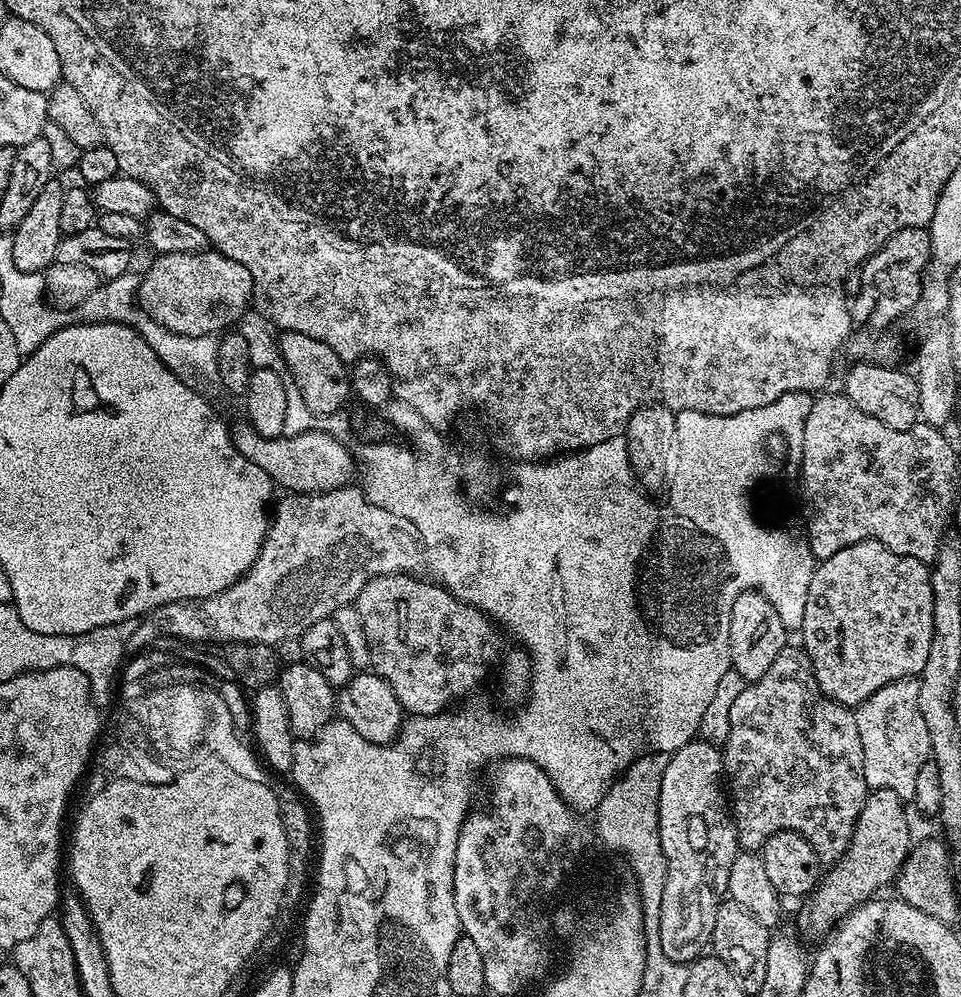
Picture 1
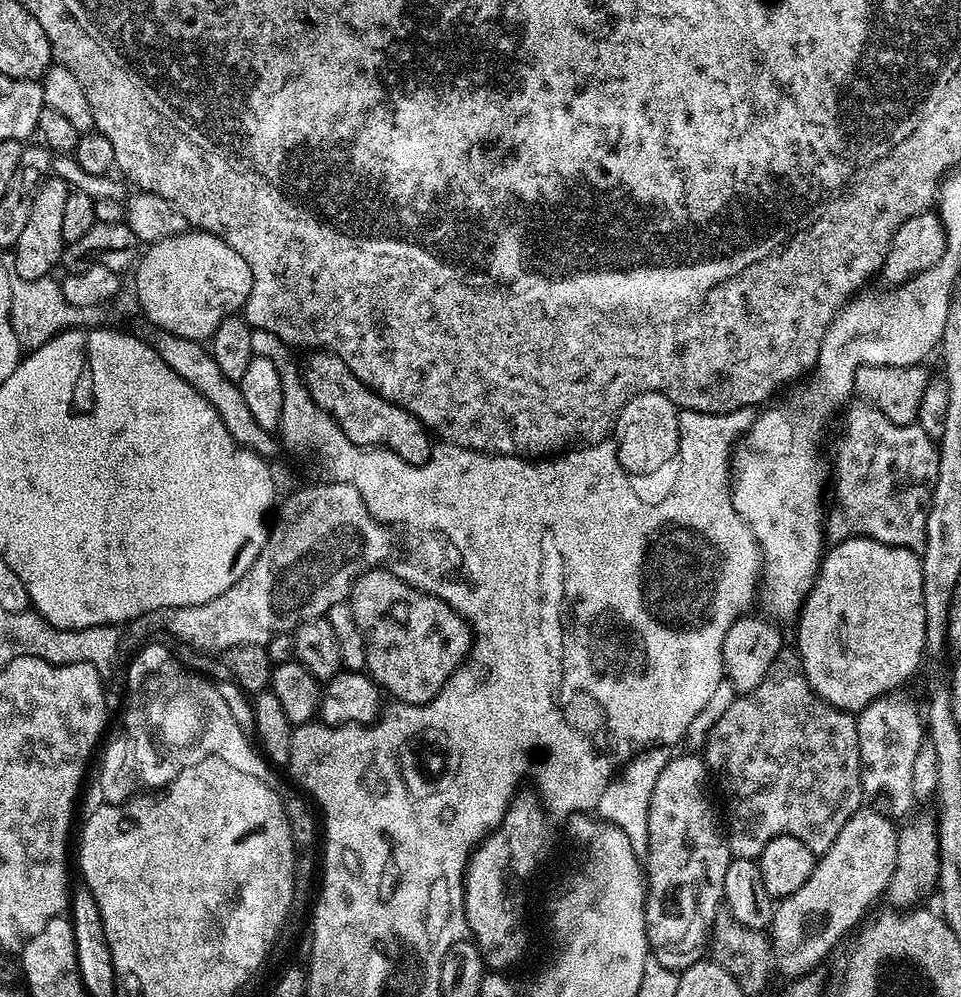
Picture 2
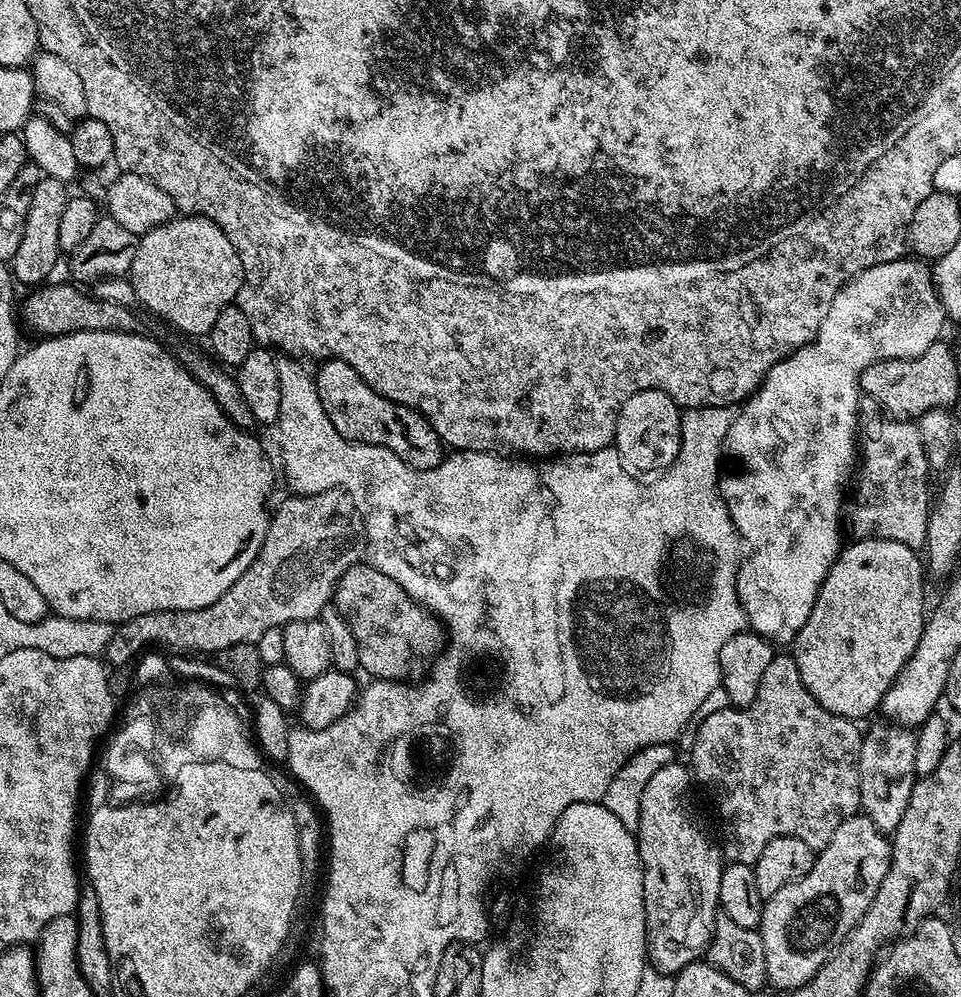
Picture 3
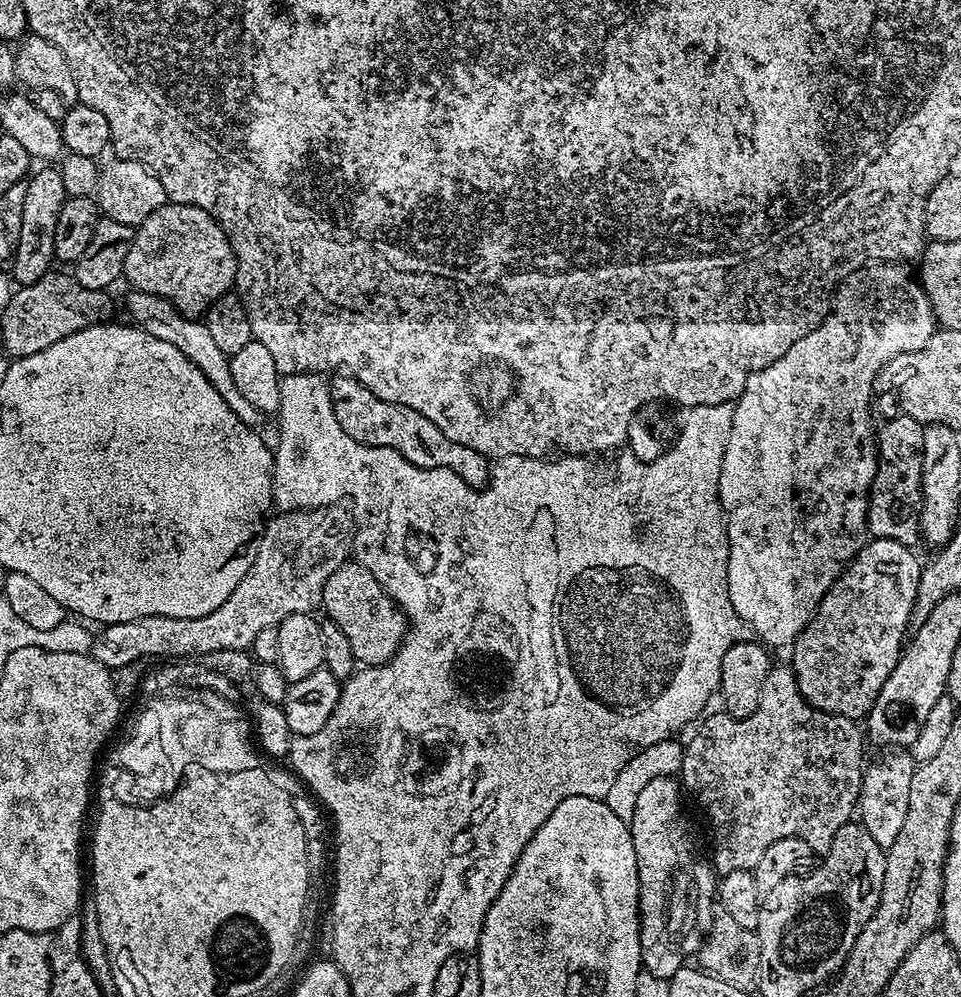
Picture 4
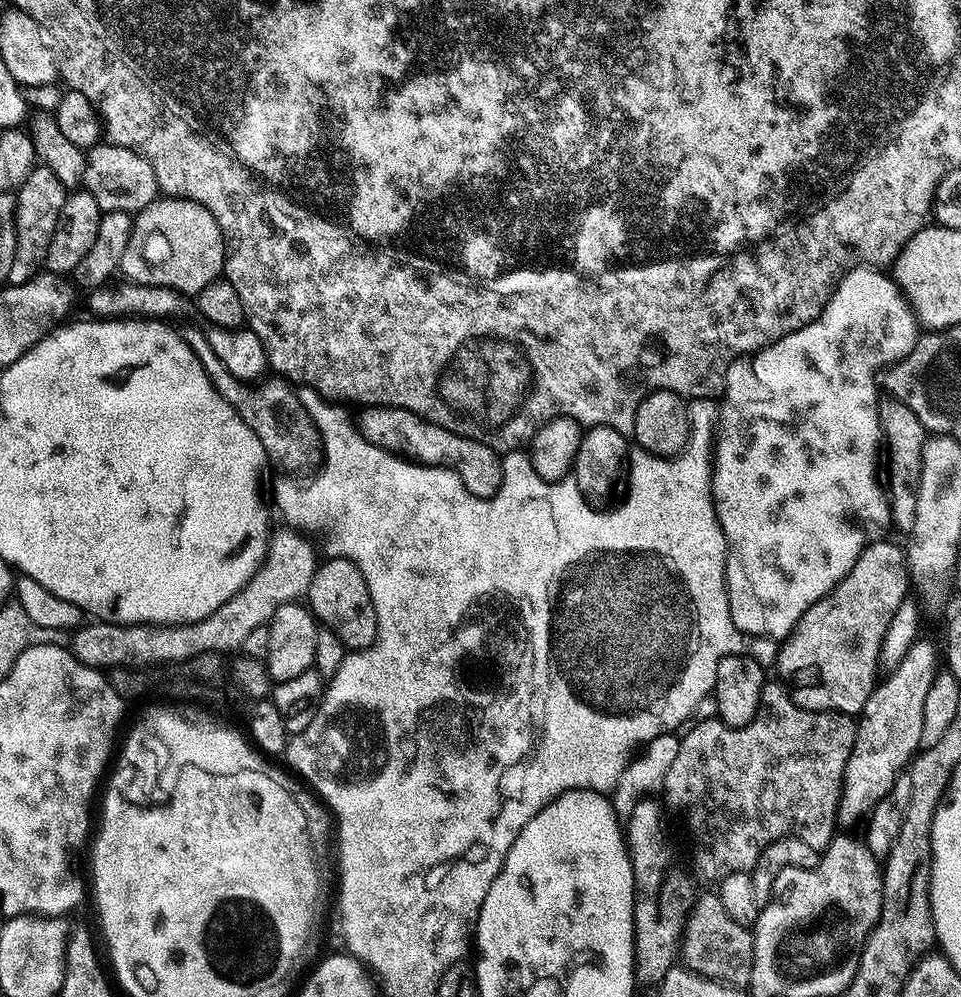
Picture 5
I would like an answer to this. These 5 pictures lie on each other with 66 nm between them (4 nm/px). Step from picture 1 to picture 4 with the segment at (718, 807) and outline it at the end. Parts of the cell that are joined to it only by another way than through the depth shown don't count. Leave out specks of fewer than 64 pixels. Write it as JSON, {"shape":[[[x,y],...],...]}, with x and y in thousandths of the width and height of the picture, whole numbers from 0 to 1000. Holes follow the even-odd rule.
{"shape":[[[703,778],[680,780],[664,795],[660,820],[656,823],[660,861],[664,861],[666,966],[669,974],[694,984],[714,967],[712,946],[728,919],[728,902],[733,899],[727,883],[743,879],[740,866],[724,856],[708,798],[710,787]]]}

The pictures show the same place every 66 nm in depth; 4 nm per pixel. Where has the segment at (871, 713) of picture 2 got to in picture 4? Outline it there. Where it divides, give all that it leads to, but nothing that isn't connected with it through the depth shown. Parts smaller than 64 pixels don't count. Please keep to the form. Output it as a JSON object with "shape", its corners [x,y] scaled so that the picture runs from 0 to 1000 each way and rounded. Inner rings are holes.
{"shape":[[[924,752],[921,758],[904,765],[899,771],[899,783],[895,789],[893,803],[893,822],[914,845],[914,849],[924,852],[930,849],[930,841],[934,841],[939,832],[939,824],[943,821],[943,812],[947,809],[947,783],[951,780],[954,765],[941,752]]]}

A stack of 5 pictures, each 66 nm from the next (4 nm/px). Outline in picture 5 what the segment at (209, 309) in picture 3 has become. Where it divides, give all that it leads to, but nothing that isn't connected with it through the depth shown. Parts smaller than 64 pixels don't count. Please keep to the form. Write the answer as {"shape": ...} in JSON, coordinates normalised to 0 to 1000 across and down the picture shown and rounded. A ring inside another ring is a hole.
{"shape":[[[171,197],[156,203],[148,212],[140,214],[137,222],[135,243],[131,255],[127,255],[125,273],[130,282],[152,287],[179,289],[188,298],[200,299],[204,294],[230,280],[233,272],[233,236],[219,211],[201,201],[186,201],[183,197]]]}

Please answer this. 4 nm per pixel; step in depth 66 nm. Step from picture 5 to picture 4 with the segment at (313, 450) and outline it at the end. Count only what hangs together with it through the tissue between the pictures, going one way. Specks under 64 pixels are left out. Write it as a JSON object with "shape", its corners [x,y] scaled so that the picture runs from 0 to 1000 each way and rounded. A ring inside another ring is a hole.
{"shape":[[[133,291],[133,294],[130,295],[129,309],[133,312],[134,319],[132,318],[132,320],[140,328],[148,330],[152,335],[160,335],[160,339],[169,339],[169,343],[177,343],[177,347],[185,347],[185,351],[189,351],[189,355],[194,355],[194,359],[198,359],[198,363],[202,363],[202,367],[206,367],[206,371],[210,371],[210,375],[214,375],[219,387],[223,387],[223,391],[227,391],[227,395],[231,395],[235,407],[239,407],[239,411],[252,423],[263,427],[270,426],[273,414],[241,386],[237,370],[238,358],[234,357],[231,351],[227,351],[223,338],[212,326],[211,320],[189,316],[173,299],[140,291]]]}

